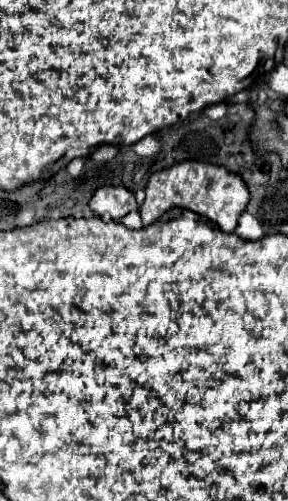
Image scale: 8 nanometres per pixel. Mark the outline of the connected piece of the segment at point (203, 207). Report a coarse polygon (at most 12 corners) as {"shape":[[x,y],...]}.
{"shape":[[185,160],[155,172],[143,226],[171,208],[233,232],[247,208],[241,176]]}

